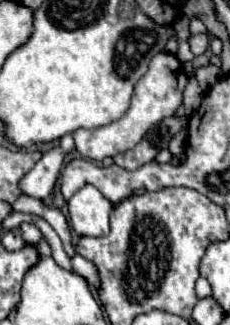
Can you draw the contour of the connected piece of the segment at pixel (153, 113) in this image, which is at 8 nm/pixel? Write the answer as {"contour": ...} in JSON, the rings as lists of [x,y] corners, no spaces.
{"contour":[[[156,54],[150,64],[146,74],[138,80],[138,84],[134,86],[134,94],[132,94],[132,102],[128,112],[120,118],[114,120],[106,126],[100,128],[92,128],[92,130],[76,130],[74,132],[74,140],[76,140],[76,150],[90,160],[102,160],[106,156],[116,156],[118,152],[126,152],[130,148],[134,148],[140,138],[160,120],[170,118],[176,114],[178,106],[182,104],[182,92],[186,86],[186,72],[182,68],[182,64],[172,56],[172,54]]]}

